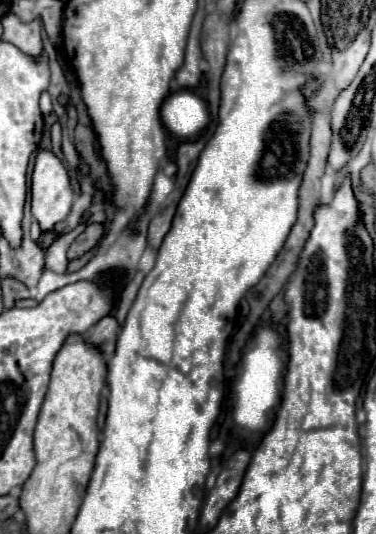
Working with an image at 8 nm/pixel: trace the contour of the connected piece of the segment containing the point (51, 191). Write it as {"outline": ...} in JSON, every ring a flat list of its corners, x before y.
{"outline":[[39,149,35,157,31,199,31,213,43,231,51,231,71,211,73,189,67,169,49,149]]}

